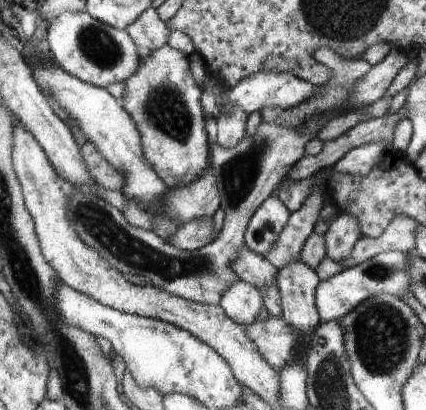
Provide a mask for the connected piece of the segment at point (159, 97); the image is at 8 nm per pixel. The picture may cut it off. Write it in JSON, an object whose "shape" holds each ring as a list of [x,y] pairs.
{"shape":[[[165,44],[148,52],[141,61],[137,74],[125,82],[123,108],[135,123],[141,138],[145,160],[157,172],[169,190],[193,184],[209,168],[210,150],[201,110],[201,88],[189,70],[189,58],[183,52]]]}

